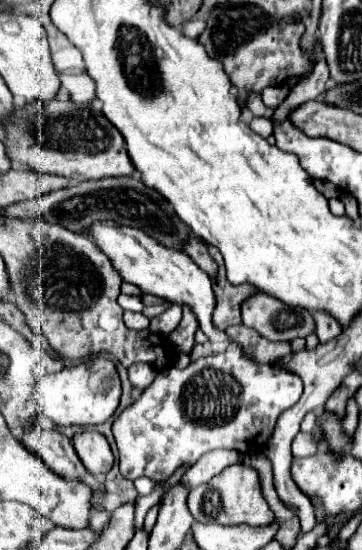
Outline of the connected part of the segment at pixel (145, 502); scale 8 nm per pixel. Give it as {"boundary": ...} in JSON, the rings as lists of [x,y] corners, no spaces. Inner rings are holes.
{"boundary":[[[159,482],[158,488],[156,488],[152,494],[149,494],[148,496],[138,496],[135,500],[135,532],[143,527],[144,519],[148,510],[152,506],[158,504],[163,488],[164,482]]]}

